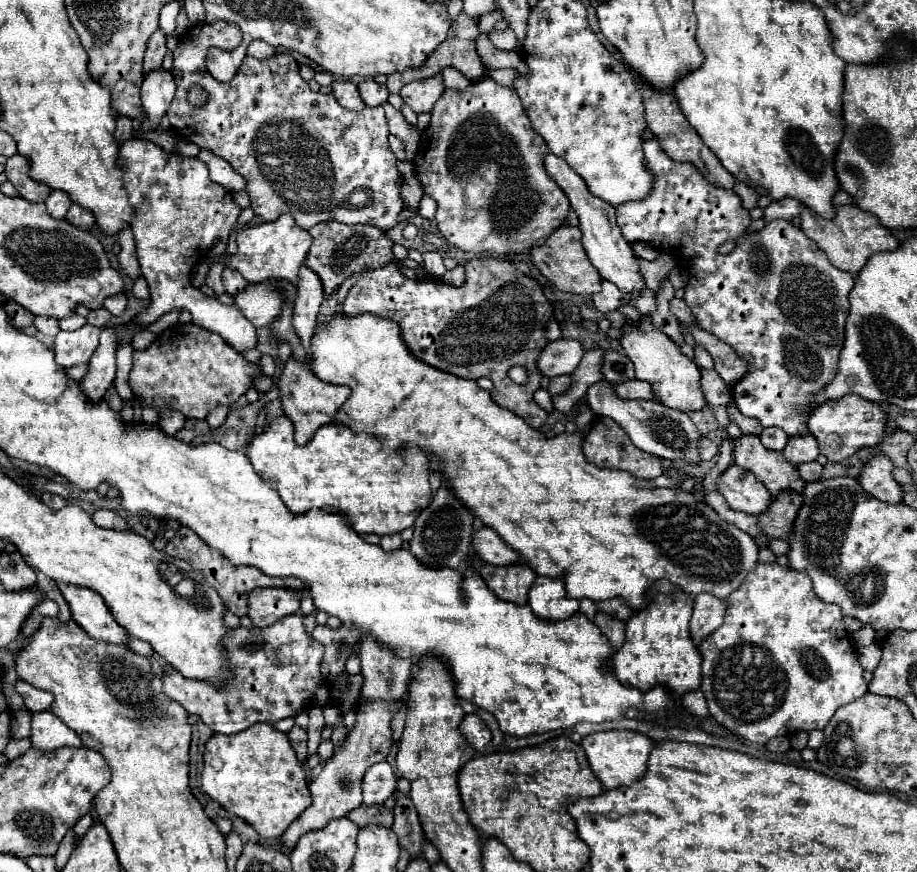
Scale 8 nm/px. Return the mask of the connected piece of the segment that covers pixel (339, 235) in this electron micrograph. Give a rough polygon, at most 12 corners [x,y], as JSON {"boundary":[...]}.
{"boundary":[[314,225],[306,265],[326,297],[394,261],[374,225]]}

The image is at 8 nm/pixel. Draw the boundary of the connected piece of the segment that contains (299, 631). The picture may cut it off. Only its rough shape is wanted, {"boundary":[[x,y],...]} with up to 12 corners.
{"boundary":[[302,615],[226,641],[224,689],[168,667],[164,691],[214,733],[324,707]]}

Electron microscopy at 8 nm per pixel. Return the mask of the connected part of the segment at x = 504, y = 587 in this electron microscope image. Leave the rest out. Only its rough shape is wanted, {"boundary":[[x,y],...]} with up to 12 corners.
{"boundary":[[524,563],[482,565],[498,599],[526,605],[536,573]]}

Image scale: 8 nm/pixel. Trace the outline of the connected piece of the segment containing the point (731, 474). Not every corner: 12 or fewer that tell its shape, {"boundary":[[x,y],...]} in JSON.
{"boundary":[[732,465],[718,479],[728,505],[748,515],[770,507],[770,493],[750,471]]}

